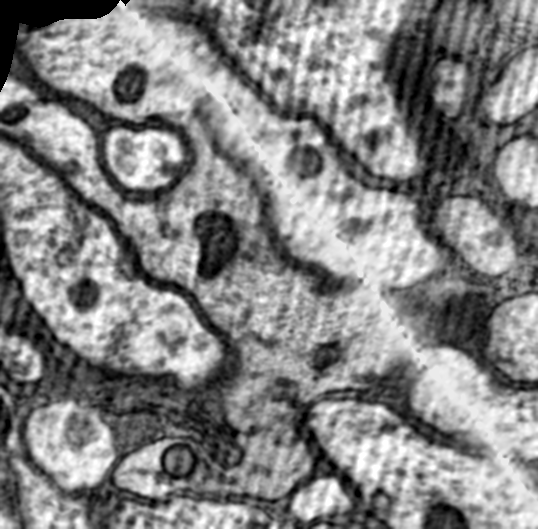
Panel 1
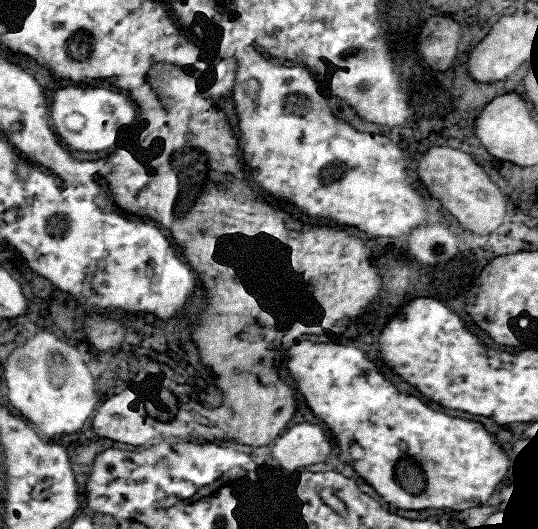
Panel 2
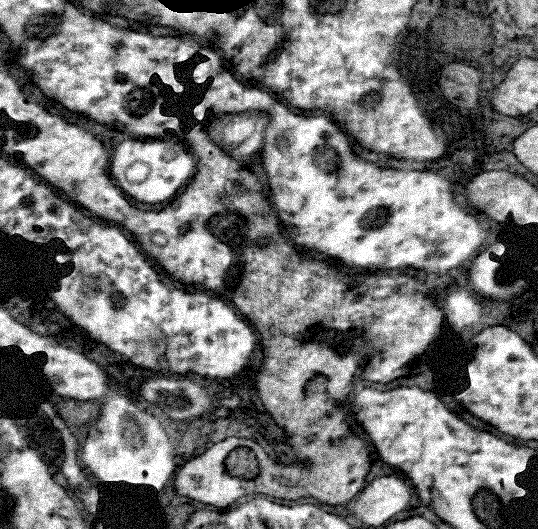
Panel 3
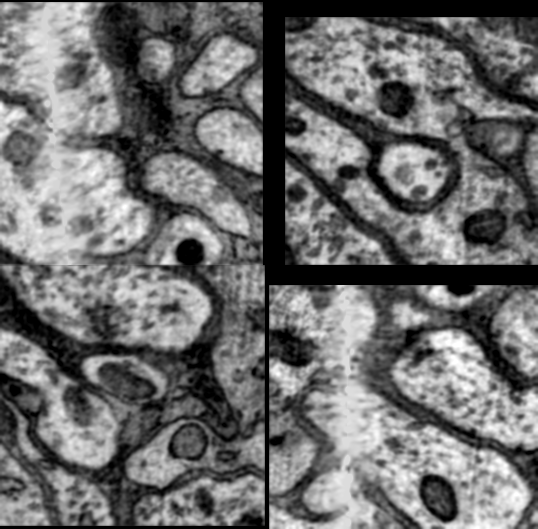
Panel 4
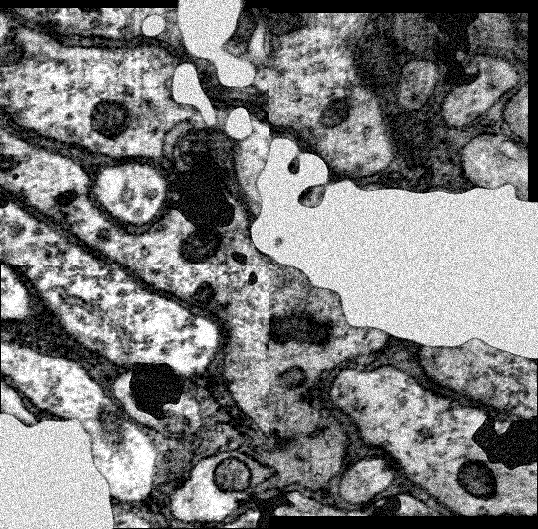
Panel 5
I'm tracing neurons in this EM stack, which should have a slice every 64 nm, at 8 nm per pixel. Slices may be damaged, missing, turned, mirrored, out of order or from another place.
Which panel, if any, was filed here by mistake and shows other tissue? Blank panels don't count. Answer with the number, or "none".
none

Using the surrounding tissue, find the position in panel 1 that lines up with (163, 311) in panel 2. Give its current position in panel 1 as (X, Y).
(185, 373)

